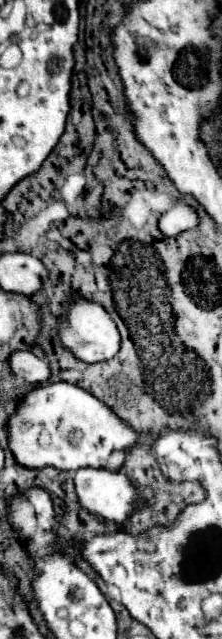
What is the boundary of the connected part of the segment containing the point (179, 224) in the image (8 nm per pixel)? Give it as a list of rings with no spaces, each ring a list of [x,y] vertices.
[[[175,203],[161,219],[159,219],[159,229],[163,231],[163,235],[167,237],[175,237],[181,231],[187,231],[191,227],[195,227],[197,221],[197,213],[193,207],[185,205],[185,203]]]

